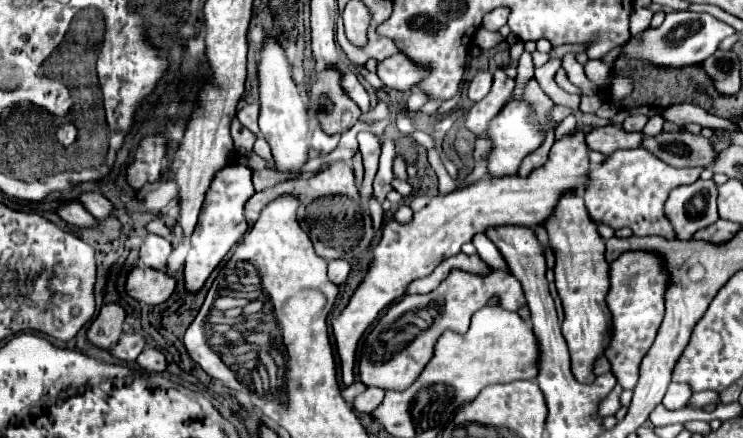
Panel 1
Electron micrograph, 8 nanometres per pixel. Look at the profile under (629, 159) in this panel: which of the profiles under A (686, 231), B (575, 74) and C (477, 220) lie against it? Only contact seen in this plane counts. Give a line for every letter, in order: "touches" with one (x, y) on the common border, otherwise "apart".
A: touches (666, 200)
B: apart
C: touches (585, 180)

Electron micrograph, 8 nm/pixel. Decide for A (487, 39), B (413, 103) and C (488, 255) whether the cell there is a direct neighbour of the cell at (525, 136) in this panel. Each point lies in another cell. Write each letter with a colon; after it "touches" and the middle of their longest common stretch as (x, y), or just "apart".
A: apart
B: apart
C: apart

